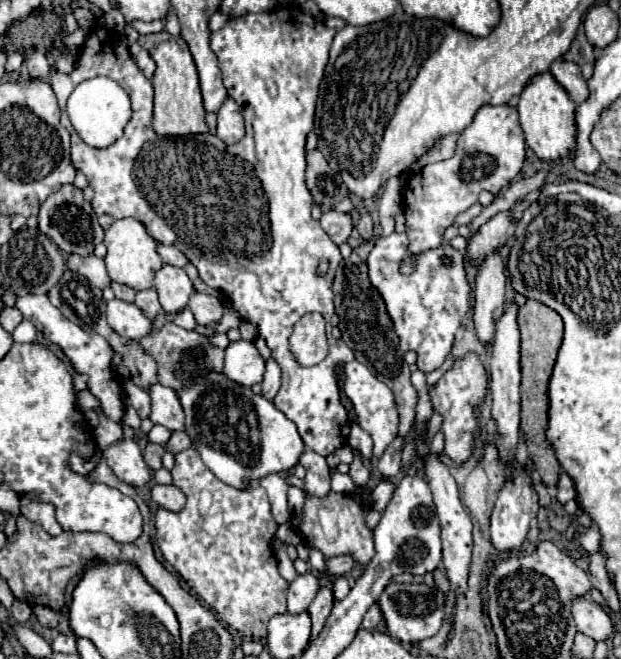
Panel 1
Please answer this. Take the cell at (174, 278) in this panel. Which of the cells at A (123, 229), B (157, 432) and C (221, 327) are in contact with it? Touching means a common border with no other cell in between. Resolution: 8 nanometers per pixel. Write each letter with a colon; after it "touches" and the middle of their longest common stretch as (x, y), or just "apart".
A: touches (154, 276)
B: apart
C: apart

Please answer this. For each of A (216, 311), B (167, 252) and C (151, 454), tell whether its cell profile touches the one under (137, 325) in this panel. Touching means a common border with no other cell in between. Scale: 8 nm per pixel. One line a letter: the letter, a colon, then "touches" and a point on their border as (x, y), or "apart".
A: apart
B: apart
C: apart

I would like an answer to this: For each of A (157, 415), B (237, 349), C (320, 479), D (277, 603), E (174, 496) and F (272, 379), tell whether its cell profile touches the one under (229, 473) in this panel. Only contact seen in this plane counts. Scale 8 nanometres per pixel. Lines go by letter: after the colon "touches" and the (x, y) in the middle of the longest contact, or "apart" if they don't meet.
A: touches (184, 409)
B: touches (235, 382)
C: touches (301, 455)
D: touches (214, 473)
E: apart
F: touches (264, 397)

